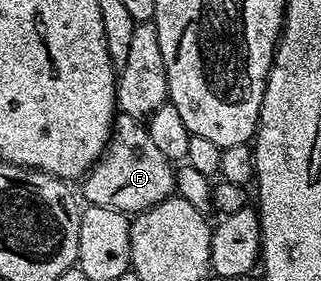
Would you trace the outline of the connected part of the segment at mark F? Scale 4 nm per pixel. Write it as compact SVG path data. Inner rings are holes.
M120 114L104 151L96 165L84 175L83 201L89 206L114 208L123 214L135 216L144 210L162 204L162 200L173 197L176 189L176 172L173 163L162 156L162 151L150 140L147 125L137 119Z

